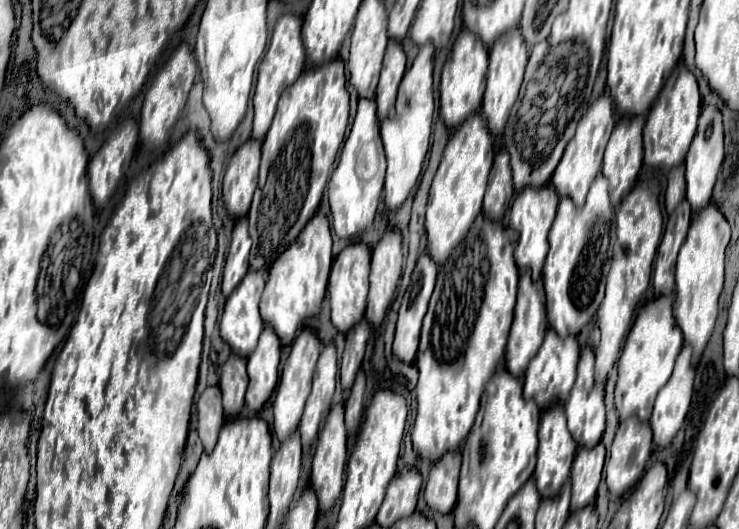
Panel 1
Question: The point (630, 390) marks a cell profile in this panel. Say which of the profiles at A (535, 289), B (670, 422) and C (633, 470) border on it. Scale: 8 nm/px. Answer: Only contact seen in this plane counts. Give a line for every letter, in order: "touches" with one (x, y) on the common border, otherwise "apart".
A: apart
B: touches (666, 382)
C: touches (636, 416)

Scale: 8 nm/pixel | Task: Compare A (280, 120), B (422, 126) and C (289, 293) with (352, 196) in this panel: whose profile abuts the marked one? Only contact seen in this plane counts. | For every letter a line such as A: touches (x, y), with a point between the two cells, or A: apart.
A: touches (334, 164)
B: touches (384, 158)
C: touches (330, 224)

